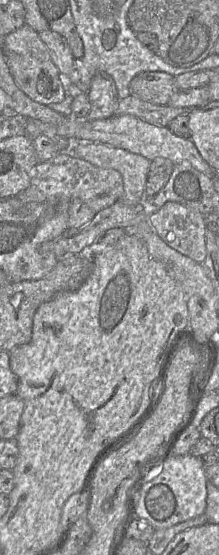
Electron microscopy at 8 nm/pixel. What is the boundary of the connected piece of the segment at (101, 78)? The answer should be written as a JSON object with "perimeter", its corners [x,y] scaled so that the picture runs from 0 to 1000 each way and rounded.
{"perimeter":[[[438,133],[416,144],[397,173],[416,189],[397,216],[489,214],[521,209],[543,169],[498,135]]]}

